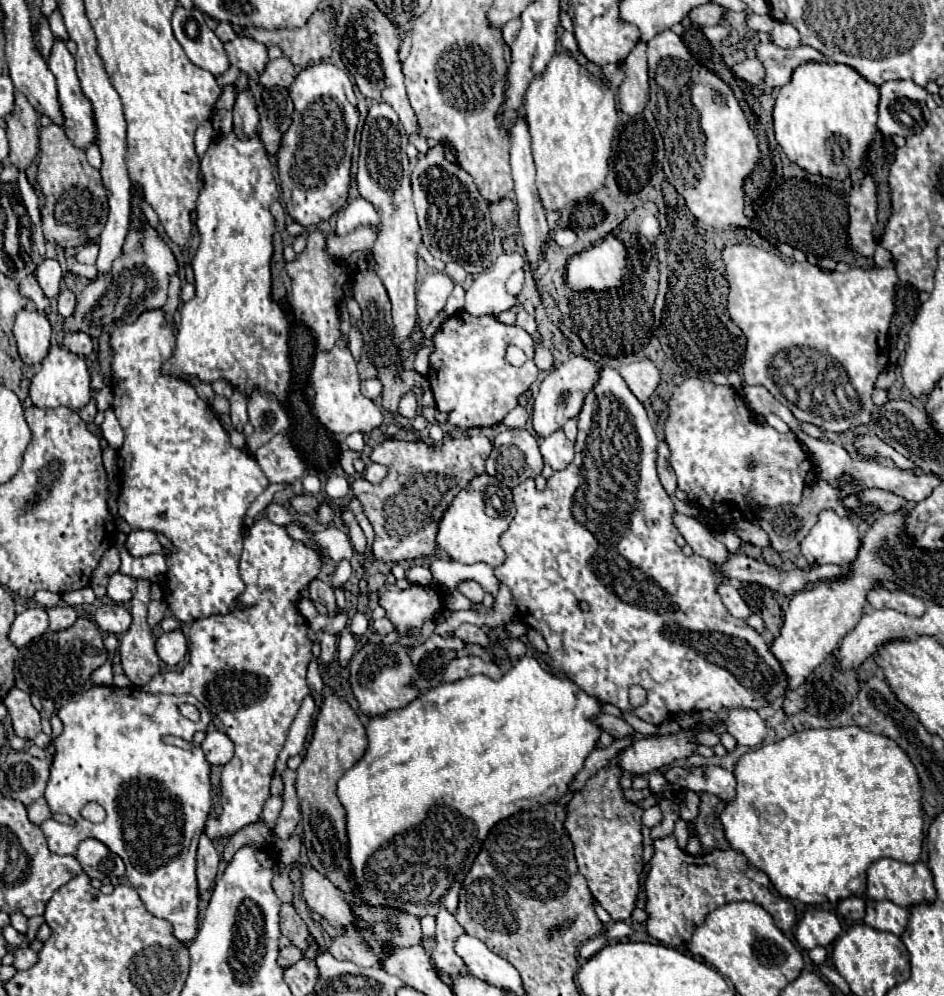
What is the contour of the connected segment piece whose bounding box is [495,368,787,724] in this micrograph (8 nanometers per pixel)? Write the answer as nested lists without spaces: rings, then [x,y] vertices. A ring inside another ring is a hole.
[[[603,368],[599,384],[587,394],[583,410],[579,412],[579,434],[575,442],[575,458],[573,462],[559,472],[553,472],[551,478],[547,478],[547,486],[543,492],[535,488],[535,480],[527,478],[519,486],[513,488],[515,496],[515,508],[517,514],[509,528],[501,534],[501,548],[507,552],[507,560],[495,568],[495,576],[499,582],[507,584],[511,588],[513,600],[517,604],[517,614],[521,622],[527,622],[533,630],[541,632],[549,650],[547,658],[551,666],[559,672],[563,672],[569,680],[573,680],[579,688],[583,688],[587,694],[609,702],[623,712],[631,712],[639,716],[645,722],[661,724],[665,720],[673,720],[681,712],[703,712],[711,710],[715,714],[725,714],[729,708],[751,708],[759,710],[765,706],[775,704],[777,700],[785,698],[787,692],[787,676],[781,668],[781,664],[775,660],[775,656],[769,650],[769,642],[757,634],[747,622],[737,620],[729,614],[725,604],[721,602],[721,596],[717,594],[717,578],[713,574],[713,564],[707,558],[701,558],[697,554],[685,556],[683,550],[675,544],[675,538],[679,534],[677,526],[673,524],[675,506],[669,498],[669,494],[663,490],[659,476],[657,476],[657,434],[653,430],[653,424],[637,398],[629,394],[629,388],[625,386],[625,380],[621,374],[613,368]],[[587,602],[589,610],[581,610],[579,604]],[[639,684],[647,690],[647,702],[639,708],[633,708],[629,704],[629,686]]]

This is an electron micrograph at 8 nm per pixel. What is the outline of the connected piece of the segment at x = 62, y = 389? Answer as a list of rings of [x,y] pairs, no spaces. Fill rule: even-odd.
[[[61,344],[51,346],[49,354],[41,362],[41,370],[31,380],[29,396],[35,406],[39,408],[57,408],[67,406],[71,410],[81,410],[91,400],[91,388],[89,388],[89,372],[87,364],[81,356],[73,354],[71,350],[63,348]]]

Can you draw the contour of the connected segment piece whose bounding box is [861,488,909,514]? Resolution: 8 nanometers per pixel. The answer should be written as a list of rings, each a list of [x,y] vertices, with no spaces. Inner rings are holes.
[[[877,488],[865,490],[863,496],[861,496],[861,500],[863,500],[863,502],[873,502],[873,504],[877,504],[877,506],[881,508],[881,512],[885,512],[885,514],[897,512],[897,510],[901,510],[901,508],[905,508],[905,506],[909,504],[905,498],[901,498],[901,496],[897,496],[897,494],[889,494],[887,490],[877,490]]]

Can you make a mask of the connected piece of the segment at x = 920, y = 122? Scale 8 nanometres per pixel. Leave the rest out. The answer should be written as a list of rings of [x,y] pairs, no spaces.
[[[899,80],[899,82],[885,82],[879,88],[879,118],[877,128],[885,134],[899,134],[899,136],[913,136],[921,132],[927,124],[925,118],[925,98],[927,90],[917,86],[913,80]]]

